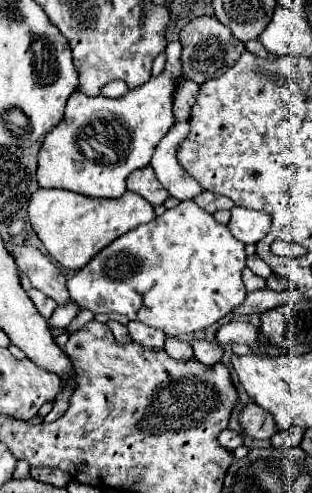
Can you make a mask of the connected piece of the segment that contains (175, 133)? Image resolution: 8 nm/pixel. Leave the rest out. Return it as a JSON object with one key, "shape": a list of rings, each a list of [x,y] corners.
{"shape":[[[189,120],[177,122],[169,130],[169,134],[161,138],[149,162],[149,166],[155,170],[157,180],[177,200],[191,200],[203,192],[199,182],[193,180],[177,162],[177,146],[181,146],[187,134],[189,134]]]}

